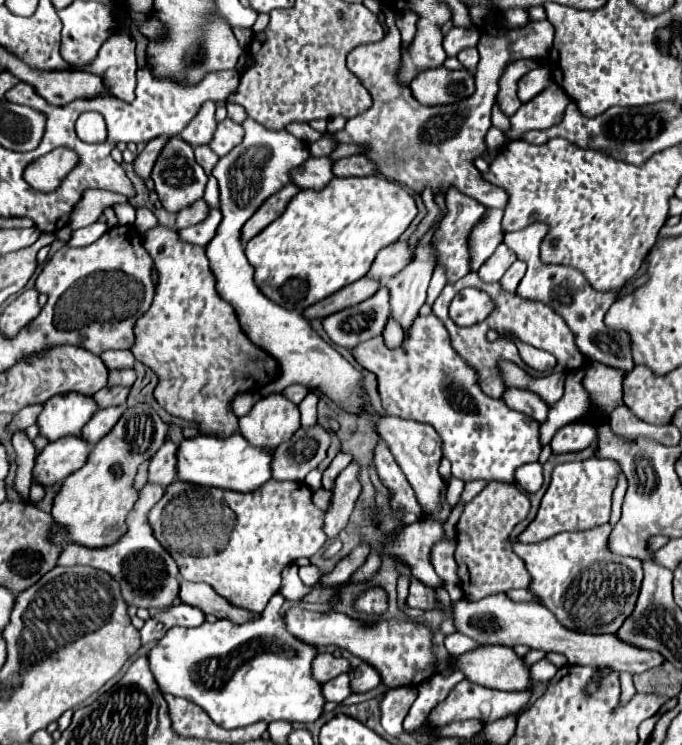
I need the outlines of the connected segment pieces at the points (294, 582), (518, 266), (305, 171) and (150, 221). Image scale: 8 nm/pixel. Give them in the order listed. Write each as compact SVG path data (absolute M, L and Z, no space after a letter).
M289 564L285 568L283 574L283 584L281 584L281 594L289 600L289 602L301 602L313 588L305 586L301 582L301 578L297 576L297 564Z
M515 260L515 262L511 264L511 268L503 274L503 278L501 278L501 286L505 286L505 290L517 290L521 278L525 276L525 270L527 270L525 262Z
M309 158L309 162L305 162L305 166L297 170L297 174L293 174L293 184L297 184L303 190L307 188L321 190L333 178L331 168L333 168L331 158Z
M137 208L137 220L135 220L135 228L143 234L145 230L157 226L157 218L153 216L153 212L149 208Z

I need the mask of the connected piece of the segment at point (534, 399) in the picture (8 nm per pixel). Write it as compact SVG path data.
M509 388L505 390L505 404L517 412L523 412L531 418L535 418L537 422L545 422L549 406L531 390L519 390L519 388Z

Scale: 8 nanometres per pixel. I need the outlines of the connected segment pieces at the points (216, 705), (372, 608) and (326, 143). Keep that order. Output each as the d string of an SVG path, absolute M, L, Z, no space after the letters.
M275 594L261 616L235 624L231 620L217 620L215 624L203 622L195 628L175 626L169 630L149 652L151 672L161 686L161 692L169 692L173 696L185 698L197 706L201 706L213 722L221 728L241 728L255 722L315 722L325 706L325 696L321 690L321 682L317 682L311 674L311 664L319 654L315 646L305 644L287 632L285 620L281 616L281 606L285 598Z
M371 588L357 600L355 608L367 614L383 614L387 610L387 594L383 588Z
M323 136L319 142L313 142L309 148L313 156L329 156L337 148L337 142L331 142L329 136Z

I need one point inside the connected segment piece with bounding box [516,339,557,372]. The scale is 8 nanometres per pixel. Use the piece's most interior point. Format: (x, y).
(539, 360)

